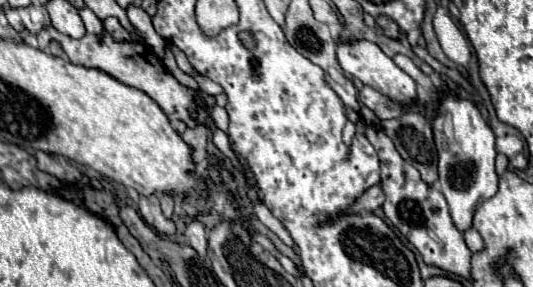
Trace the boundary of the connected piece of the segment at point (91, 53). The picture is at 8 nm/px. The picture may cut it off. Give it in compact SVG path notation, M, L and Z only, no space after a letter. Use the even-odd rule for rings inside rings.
M47 27L43 29L39 35L37 35L37 41L39 41L39 49L45 49L49 47L51 41L57 41L61 45L61 49L67 53L67 57L71 59L71 63L75 65L83 65L83 67L91 67L91 69L99 69L99 71L107 71L111 77L115 77L117 81L129 85L129 87L137 87L139 91L147 93L163 111L169 119L181 119L185 125L193 127L193 125L199 125L199 123L207 123L207 115L211 111L211 107L215 105L215 99L205 95L203 91L191 91L187 87L183 87L167 69L165 65L145 47L145 45L135 45L135 43L117 43L111 35L105 33L105 39L99 43L99 39L95 35L85 35L81 39L71 39L69 35L63 35L59 33L57 29L53 27ZM195 97L203 97L205 103L207 103L207 109L199 109L195 107L193 99ZM189 109L195 109L199 113L199 119L191 119L189 115Z

